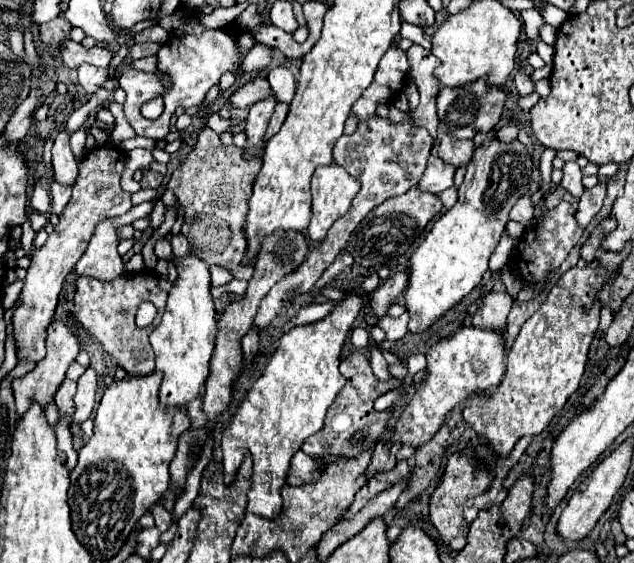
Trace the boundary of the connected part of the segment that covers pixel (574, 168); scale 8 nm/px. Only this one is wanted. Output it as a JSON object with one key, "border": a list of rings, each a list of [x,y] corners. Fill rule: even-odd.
{"border":[[[576,161],[566,162],[563,169],[563,179],[561,179],[561,187],[563,189],[567,189],[573,197],[581,197],[581,193],[583,193],[583,185],[581,185],[581,169],[579,169],[579,165],[577,165]]]}

